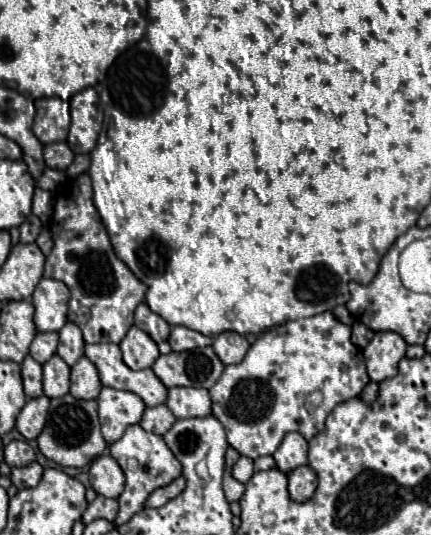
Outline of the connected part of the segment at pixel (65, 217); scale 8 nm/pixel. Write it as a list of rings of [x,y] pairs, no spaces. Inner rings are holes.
[[[88,173],[78,175],[60,189],[54,205],[50,233],[54,247],[46,257],[44,275],[68,285],[68,321],[82,329],[86,343],[120,343],[130,329],[134,309],[144,301],[148,287],[140,283],[126,263],[116,257],[104,223],[92,205],[92,185]]]

